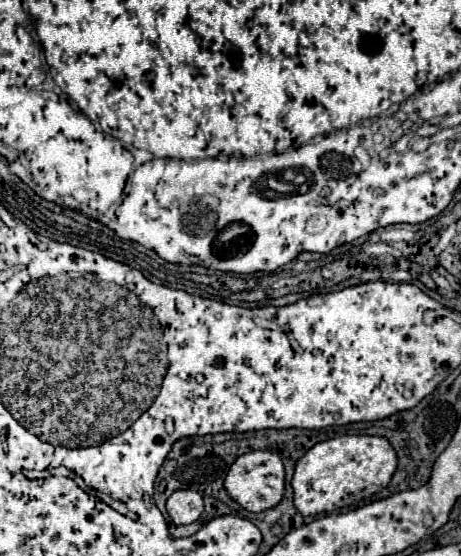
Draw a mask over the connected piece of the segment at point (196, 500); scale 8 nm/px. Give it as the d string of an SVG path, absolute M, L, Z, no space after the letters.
M175 491L167 499L167 513L175 525L189 525L203 513L203 497L197 491Z

